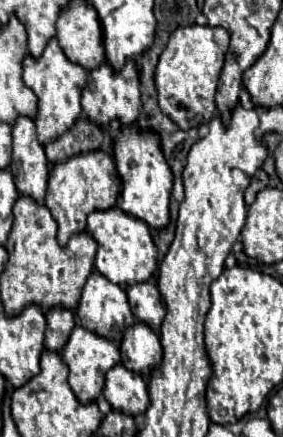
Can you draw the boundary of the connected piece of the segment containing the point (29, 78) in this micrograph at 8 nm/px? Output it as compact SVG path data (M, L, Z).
M52 39L46 45L40 59L34 59L30 55L24 59L24 83L38 97L38 119L34 123L36 123L36 131L38 131L38 141L42 145L58 139L62 133L72 129L74 123L82 117L80 95L86 85L86 77L88 77L88 71L82 69L80 65L68 61L56 39Z

